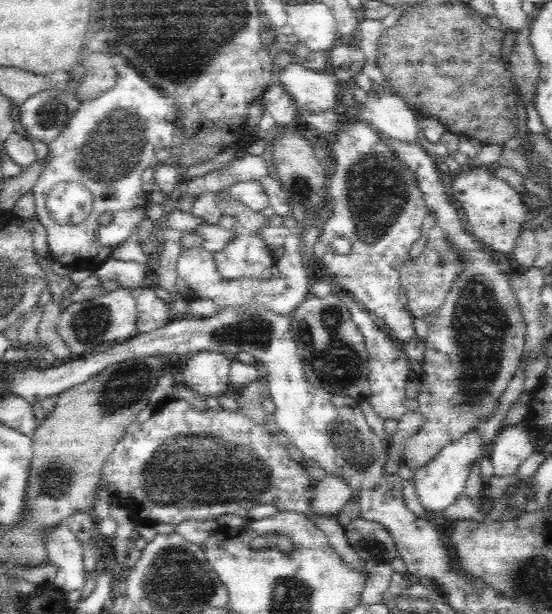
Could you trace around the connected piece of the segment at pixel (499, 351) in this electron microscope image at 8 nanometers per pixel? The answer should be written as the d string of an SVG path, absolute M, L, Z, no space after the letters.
M390 139L388 147L394 151L394 155L401 160L401 163L414 173L418 188L426 201L426 209L428 209L428 213L434 214L436 219L435 226L440 228L443 238L453 246L454 250L457 250L459 259L463 262L463 271L460 271L455 282L452 283L444 304L431 314L434 318L428 324L428 336L423 342L426 348L422 366L424 372L423 378L419 378L421 387L415 398L418 401L415 413L422 414L425 420L418 432L403 444L405 465L416 471L426 466L448 443L461 439L472 429L480 427L496 412L499 405L498 399L512 380L516 367L523 356L526 321L522 317L516 293L514 293L508 277L492 260L490 253L483 250L482 244L465 229L464 220L461 219L459 211L452 201L451 193L444 189L440 181L439 161L424 152L424 148L418 142L402 143Z

